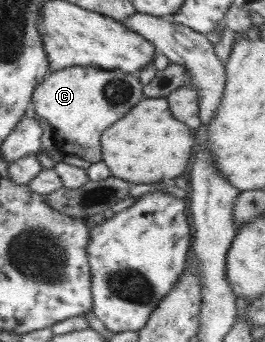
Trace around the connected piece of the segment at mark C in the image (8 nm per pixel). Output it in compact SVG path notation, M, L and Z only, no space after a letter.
M70 66L62 70L49 72L43 81L38 83L31 99L34 101L37 118L44 118L53 129L54 138L57 141L57 149L60 153L73 155L95 163L98 160L102 160L102 152L100 152L100 136L102 136L102 132L110 124L120 120L143 97L143 84L135 74L126 74L120 70L106 72L106 70L99 68Z

